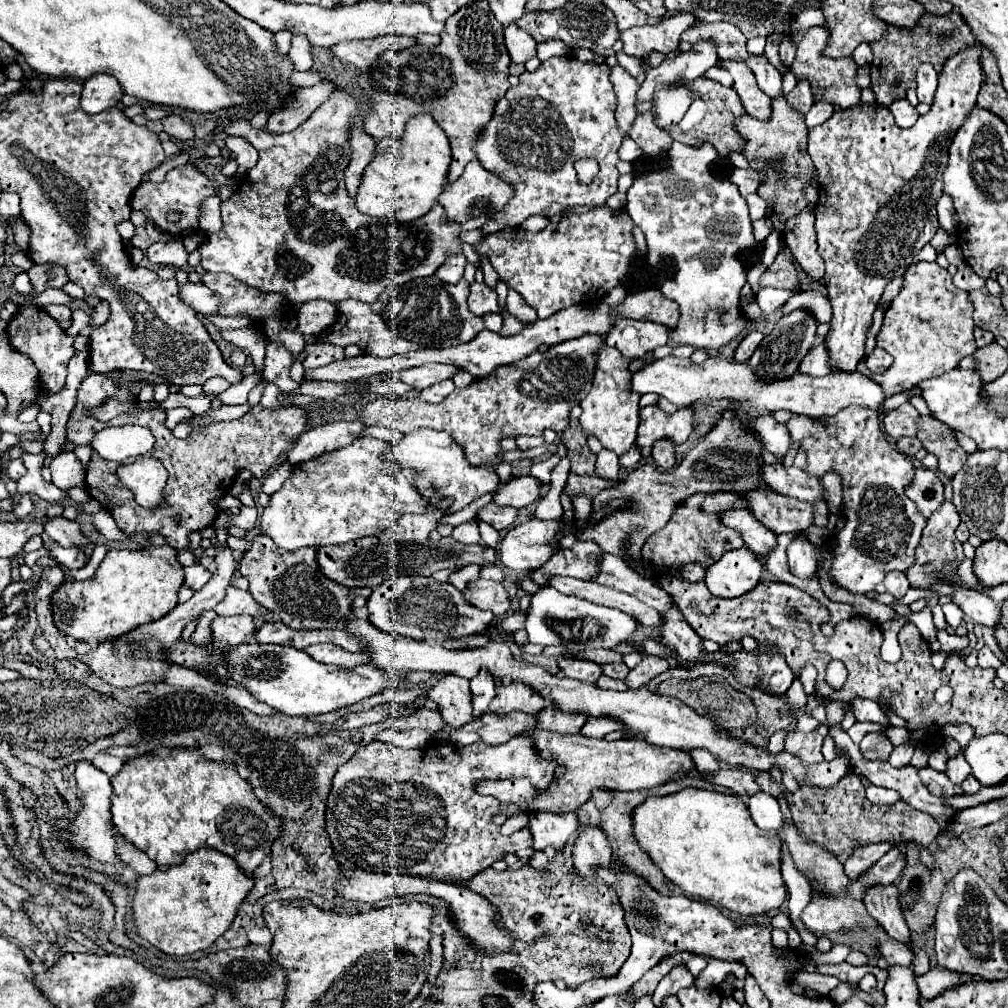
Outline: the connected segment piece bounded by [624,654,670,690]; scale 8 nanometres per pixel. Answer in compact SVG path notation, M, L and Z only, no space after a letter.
M644 654L642 662L628 672L624 684L628 686L628 690L638 690L638 688L646 686L656 674L666 672L668 668L670 668L670 666L668 666L668 662L666 662L664 658L660 658L660 656L650 656L650 654L646 656L646 654Z

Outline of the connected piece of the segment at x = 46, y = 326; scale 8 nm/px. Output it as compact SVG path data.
M20 306L18 314L12 318L12 322L8 324L8 334L10 334L10 342L14 348L18 348L18 352L22 352L24 356L28 356L40 374L44 374L44 378L40 378L40 386L44 392L54 394L60 392L64 382L66 382L66 374L68 374L68 360L74 356L74 348L72 342L74 338L68 336L54 318L50 318L42 308L34 308L34 306Z

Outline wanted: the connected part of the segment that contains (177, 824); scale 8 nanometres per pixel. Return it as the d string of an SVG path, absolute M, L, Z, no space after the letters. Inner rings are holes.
M174 748L168 758L156 754L136 756L124 762L122 770L112 776L112 822L118 832L130 840L136 848L146 852L158 866L176 866L184 858L202 846L220 850L232 856L244 872L252 872L260 866L270 846L280 836L282 822L264 810L252 786L242 780L232 762L214 762L204 758L196 748Z

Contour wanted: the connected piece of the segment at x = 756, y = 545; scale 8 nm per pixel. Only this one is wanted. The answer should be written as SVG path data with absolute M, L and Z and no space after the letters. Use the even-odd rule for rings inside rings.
M724 510L720 512L720 522L740 534L744 544L754 554L768 554L776 546L776 534L762 526L748 510Z

